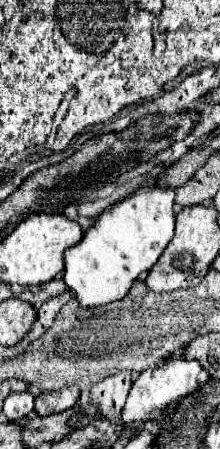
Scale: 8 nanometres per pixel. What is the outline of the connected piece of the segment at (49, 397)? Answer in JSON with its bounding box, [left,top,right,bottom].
[36,386,80,416]

